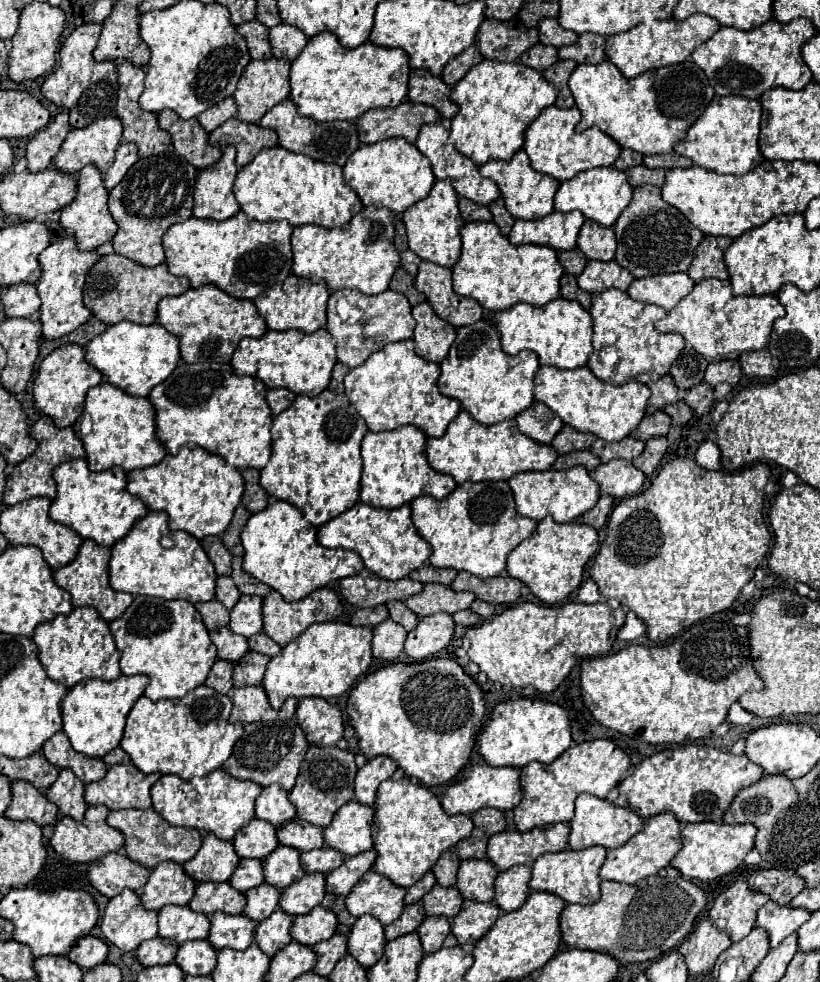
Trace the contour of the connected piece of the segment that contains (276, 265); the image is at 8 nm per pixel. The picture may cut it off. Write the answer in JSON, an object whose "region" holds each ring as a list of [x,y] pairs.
{"region":[[[238,212],[224,222],[188,218],[186,222],[168,228],[162,236],[162,244],[168,270],[174,276],[188,278],[190,288],[214,284],[234,298],[254,300],[260,292],[264,292],[264,288],[270,288],[290,276],[290,234],[292,226],[284,220],[256,222],[244,212]]]}

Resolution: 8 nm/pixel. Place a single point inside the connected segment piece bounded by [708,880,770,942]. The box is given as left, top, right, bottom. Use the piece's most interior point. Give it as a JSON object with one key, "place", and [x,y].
{"place":[734,911]}

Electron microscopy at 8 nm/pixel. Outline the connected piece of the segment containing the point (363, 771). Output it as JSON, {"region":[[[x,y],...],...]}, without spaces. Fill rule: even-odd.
{"region":[[[378,756],[374,760],[368,760],[356,774],[354,780],[354,796],[360,804],[372,806],[376,800],[378,786],[390,778],[396,772],[396,762],[388,756]]]}

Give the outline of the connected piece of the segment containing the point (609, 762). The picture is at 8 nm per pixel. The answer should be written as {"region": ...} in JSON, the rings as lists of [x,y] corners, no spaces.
{"region":[[[590,740],[568,748],[556,762],[540,764],[532,762],[520,768],[522,800],[514,808],[514,824],[520,832],[528,832],[534,826],[546,826],[552,822],[572,820],[574,800],[578,794],[588,792],[604,798],[612,788],[618,786],[620,778],[628,772],[630,758],[610,740]]]}

